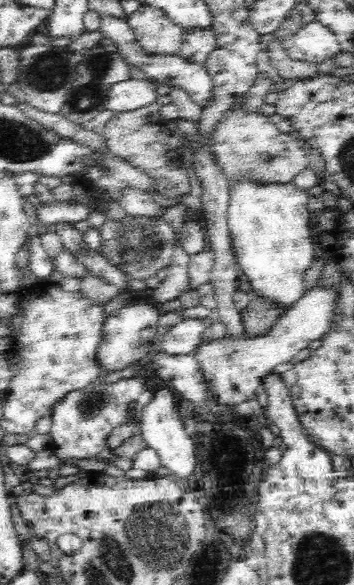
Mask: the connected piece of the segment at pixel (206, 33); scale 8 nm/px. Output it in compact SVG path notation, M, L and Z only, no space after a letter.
M193 28L186 30L179 57L188 63L204 65L207 56L215 50L215 32L209 28Z

